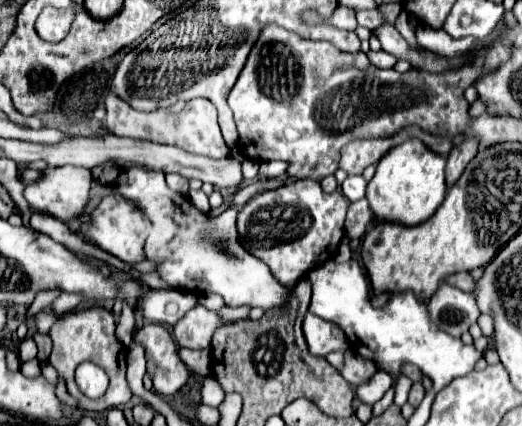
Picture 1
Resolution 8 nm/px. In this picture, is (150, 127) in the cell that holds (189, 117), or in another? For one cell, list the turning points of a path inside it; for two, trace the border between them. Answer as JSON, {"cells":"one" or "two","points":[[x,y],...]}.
{"cells":"one","points":[[172,133]]}

